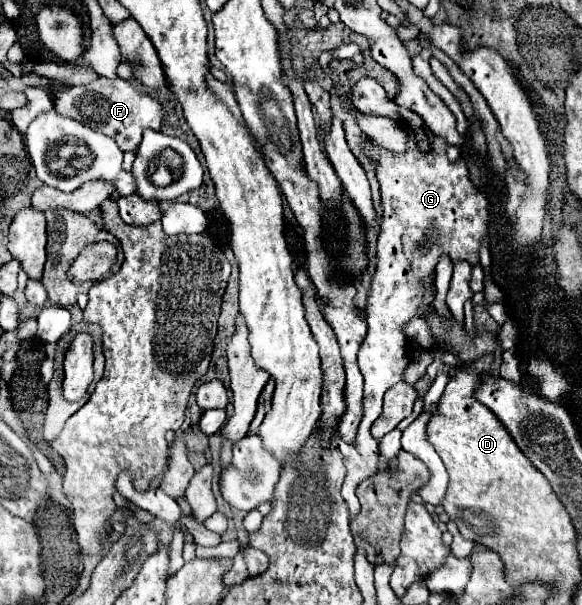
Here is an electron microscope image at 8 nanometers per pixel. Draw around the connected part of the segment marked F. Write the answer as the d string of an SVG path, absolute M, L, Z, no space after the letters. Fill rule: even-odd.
M99 77L97 81L85 87L65 87L55 97L55 109L65 117L81 121L87 127L113 137L121 151L135 151L141 143L141 133L145 129L161 131L161 127L167 121L167 111L159 97L143 93L141 89L133 87L129 81L123 81L119 77L117 79Z

